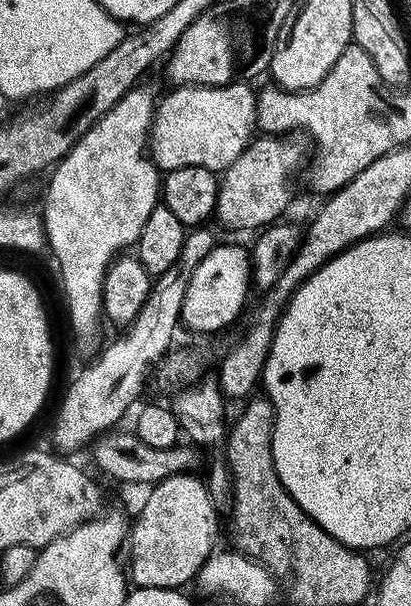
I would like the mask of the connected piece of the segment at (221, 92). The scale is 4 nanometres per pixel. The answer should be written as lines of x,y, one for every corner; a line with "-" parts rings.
252,85
178,86
158,101
151,131
151,157
162,171
198,166
224,172
244,152
257,126
257,94

